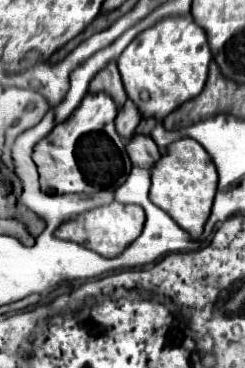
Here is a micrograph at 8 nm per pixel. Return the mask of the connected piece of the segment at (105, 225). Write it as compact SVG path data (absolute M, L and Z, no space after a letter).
M112 201L108 205L96 207L92 211L80 213L80 215L64 221L56 229L56 237L84 245L84 247L100 253L102 257L114 257L114 255L120 255L142 233L142 227L144 227L144 211L140 205L124 205L124 203Z

